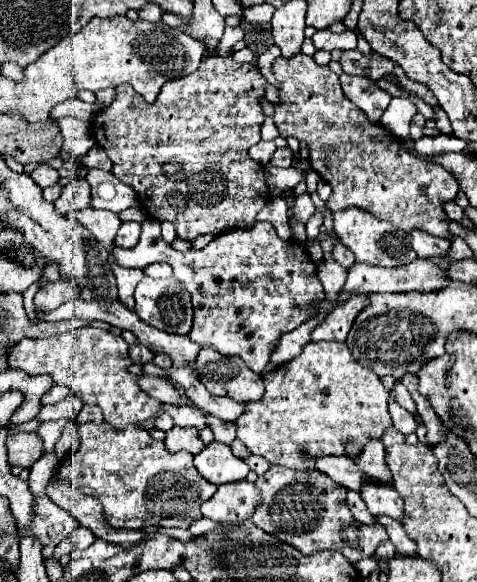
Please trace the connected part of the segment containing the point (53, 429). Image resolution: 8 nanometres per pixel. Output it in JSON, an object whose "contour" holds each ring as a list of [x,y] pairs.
{"contour":[[[61,419],[61,421],[43,421],[37,429],[37,435],[43,441],[43,453],[49,453],[55,449],[57,439],[61,437],[61,429],[69,423],[71,419]]]}

